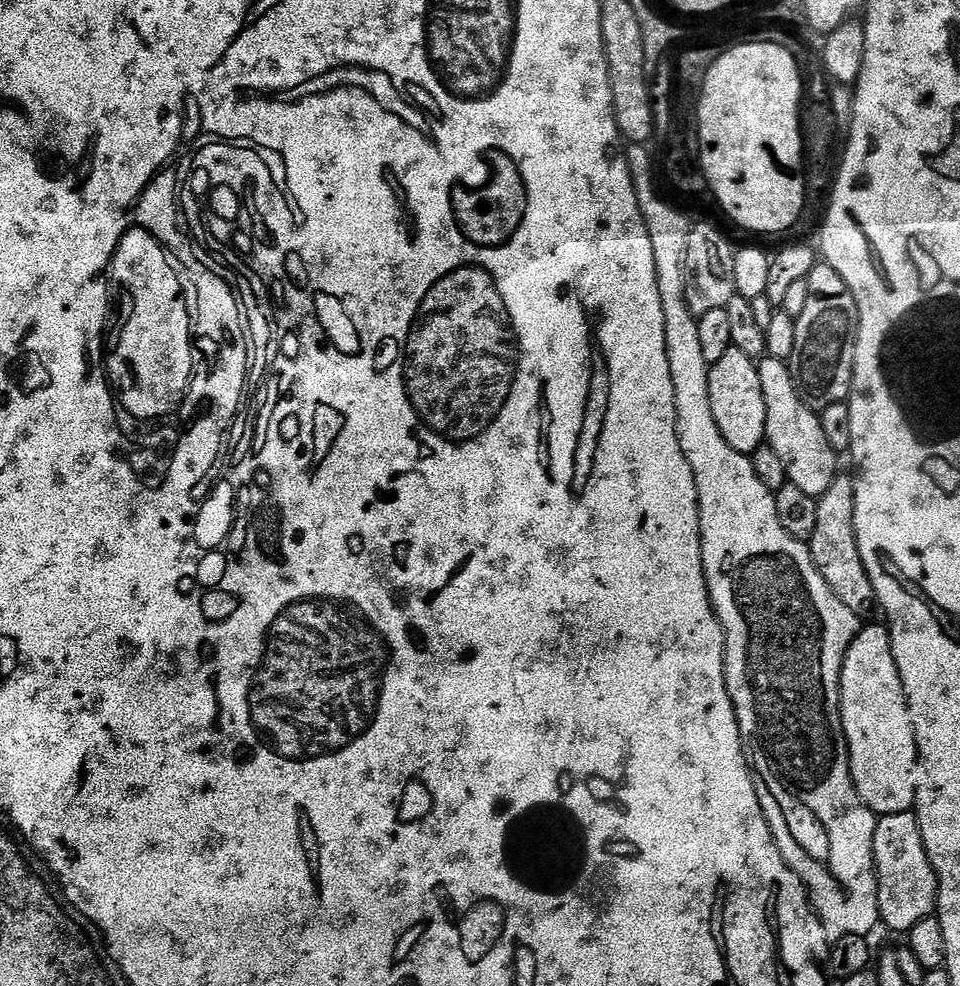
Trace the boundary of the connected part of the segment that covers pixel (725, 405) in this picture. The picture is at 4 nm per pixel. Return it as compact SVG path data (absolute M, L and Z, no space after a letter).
M730 350L720 363L716 364L708 374L710 386L710 410L714 414L714 422L722 434L722 438L728 443L729 448L741 458L748 458L765 447L766 444L766 398L762 394L762 382L760 381L760 369L754 363L751 364L742 353Z

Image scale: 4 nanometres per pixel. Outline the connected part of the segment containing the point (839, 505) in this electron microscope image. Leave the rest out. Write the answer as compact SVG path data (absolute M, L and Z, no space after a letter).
M837 478L824 496L819 497L816 508L816 525L810 541L810 555L820 577L832 591L832 595L845 609L860 612L863 608L873 607L874 593L872 583L864 569L858 550L854 530L854 506L856 490L851 479Z

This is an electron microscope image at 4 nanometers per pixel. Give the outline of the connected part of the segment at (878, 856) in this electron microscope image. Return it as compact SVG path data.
M919 827L884 828L873 838L873 858L876 869L876 897L880 920L892 932L911 933L923 920L937 911L936 873L924 849Z

